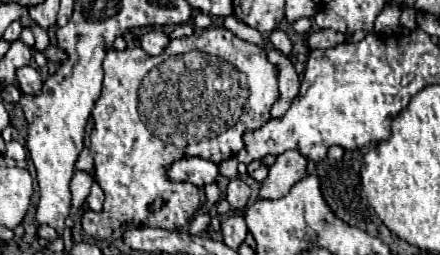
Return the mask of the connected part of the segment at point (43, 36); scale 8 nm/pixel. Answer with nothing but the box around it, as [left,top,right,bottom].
[30,25,50,51]

